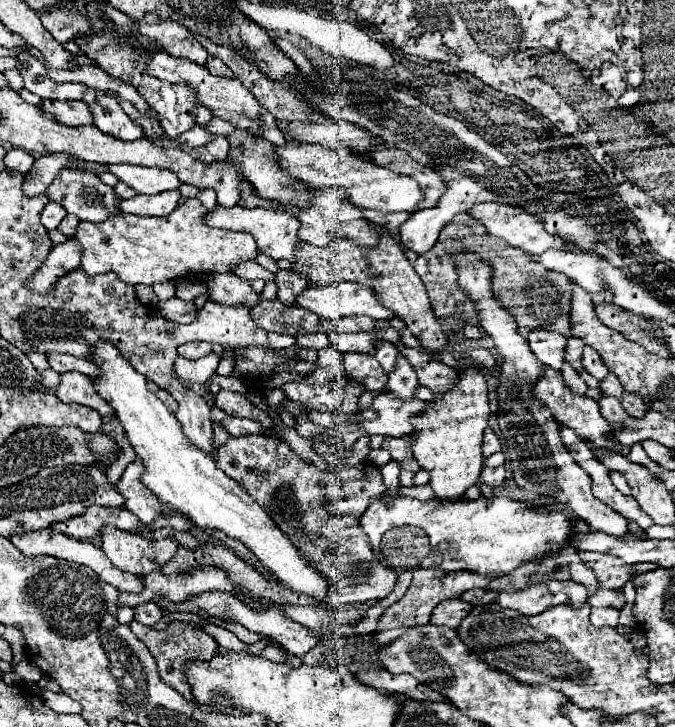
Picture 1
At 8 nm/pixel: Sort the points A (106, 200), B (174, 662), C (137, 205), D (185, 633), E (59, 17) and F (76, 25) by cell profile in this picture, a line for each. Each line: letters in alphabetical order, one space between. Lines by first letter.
A
B D
C
E F

